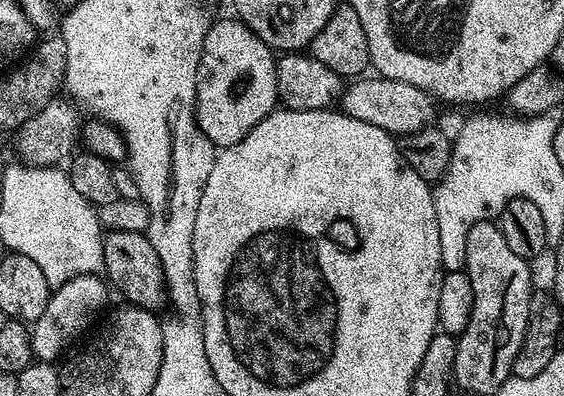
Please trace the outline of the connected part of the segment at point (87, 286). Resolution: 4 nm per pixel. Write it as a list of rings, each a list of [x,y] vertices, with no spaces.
[[[80,275],[58,285],[50,293],[46,309],[32,323],[30,340],[34,357],[37,360],[56,361],[57,356],[90,326],[107,300],[107,290],[108,285],[100,275]]]

